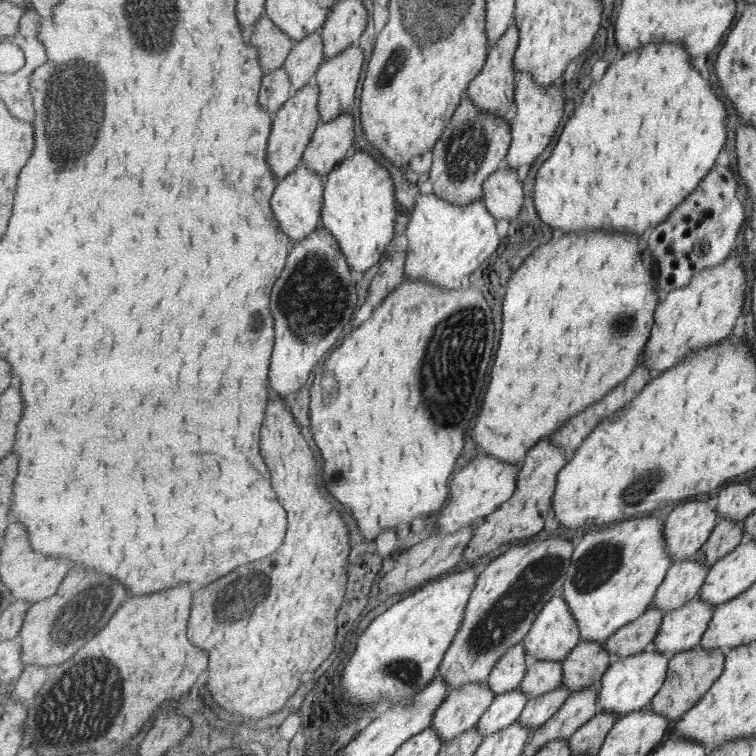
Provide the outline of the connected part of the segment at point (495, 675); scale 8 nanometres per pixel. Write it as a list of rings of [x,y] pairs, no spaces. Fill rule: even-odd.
[[[522,641],[495,665],[488,681],[491,691],[497,696],[519,689],[526,678],[530,662]]]

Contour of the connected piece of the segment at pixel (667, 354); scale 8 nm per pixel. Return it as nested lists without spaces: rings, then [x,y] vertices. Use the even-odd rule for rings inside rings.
[[[729,257],[717,267],[704,269],[687,286],[670,292],[660,301],[650,341],[641,356],[653,377],[677,366],[699,349],[711,347],[732,336],[747,298],[745,284],[745,268],[739,258]]]

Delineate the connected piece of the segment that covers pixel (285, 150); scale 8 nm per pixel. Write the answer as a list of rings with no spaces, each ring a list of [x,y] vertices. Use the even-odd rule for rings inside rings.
[[[316,82],[306,84],[302,89],[295,91],[274,116],[274,125],[268,146],[268,161],[279,181],[287,178],[304,162],[304,152],[312,141],[314,132],[321,124],[322,116],[318,105],[320,92],[320,86]]]

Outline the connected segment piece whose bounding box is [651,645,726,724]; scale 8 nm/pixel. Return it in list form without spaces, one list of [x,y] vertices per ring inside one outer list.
[[[698,646],[693,650],[680,652],[670,658],[668,678],[662,690],[651,703],[653,711],[671,719],[671,724],[679,721],[714,686],[726,669],[726,654],[721,649],[705,650]]]

